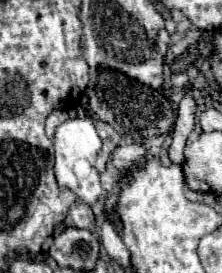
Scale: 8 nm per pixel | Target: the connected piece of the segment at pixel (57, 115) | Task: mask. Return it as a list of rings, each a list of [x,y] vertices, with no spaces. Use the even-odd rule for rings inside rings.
[[[52,111],[50,115],[48,115],[48,119],[46,119],[46,135],[52,139],[54,137],[54,129],[60,125],[60,123],[64,123],[68,119],[68,113],[66,111]]]

